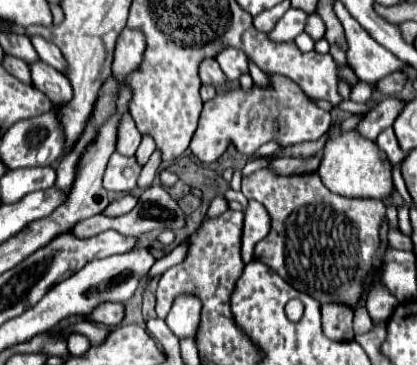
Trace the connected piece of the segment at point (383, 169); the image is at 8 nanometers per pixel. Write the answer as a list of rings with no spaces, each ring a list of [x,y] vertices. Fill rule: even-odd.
[[[339,124],[331,126],[328,133],[329,139],[323,149],[317,173],[330,192],[336,192],[340,196],[378,200],[392,194],[392,164],[388,164],[384,152],[376,148],[375,141],[366,140],[355,129],[341,132]]]

